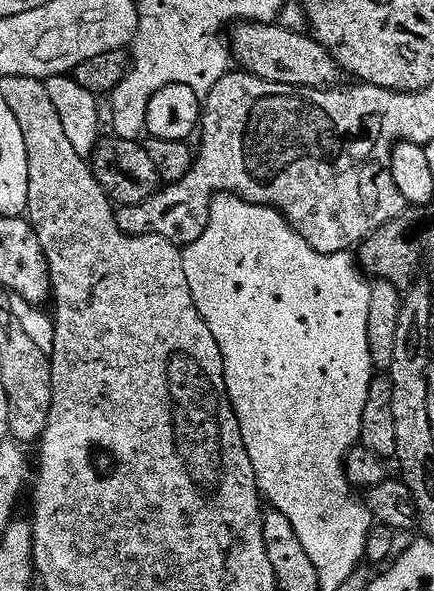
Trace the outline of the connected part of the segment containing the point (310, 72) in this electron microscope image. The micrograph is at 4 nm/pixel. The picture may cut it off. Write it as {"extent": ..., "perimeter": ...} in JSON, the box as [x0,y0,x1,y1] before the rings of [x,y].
{"extent":[229,21,341,87],"perimeter":[[[245,21],[234,26],[229,37],[234,56],[243,63],[242,68],[250,71],[266,81],[289,83],[290,85],[314,85],[316,87],[331,87],[340,80],[341,66],[335,60],[331,50],[326,49],[314,36],[297,29],[287,29],[278,23],[266,21]]]}

